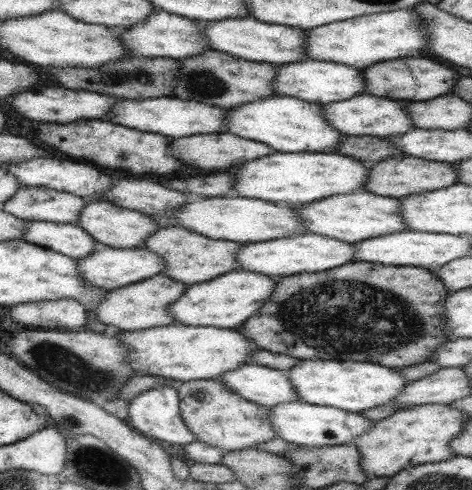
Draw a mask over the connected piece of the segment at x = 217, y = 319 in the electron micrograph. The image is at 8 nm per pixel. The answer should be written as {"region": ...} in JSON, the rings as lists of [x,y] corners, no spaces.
{"region":[[[233,270],[206,282],[187,285],[185,293],[171,307],[169,313],[176,324],[190,327],[215,327],[235,330],[252,318],[271,299],[276,277],[257,272]]]}

